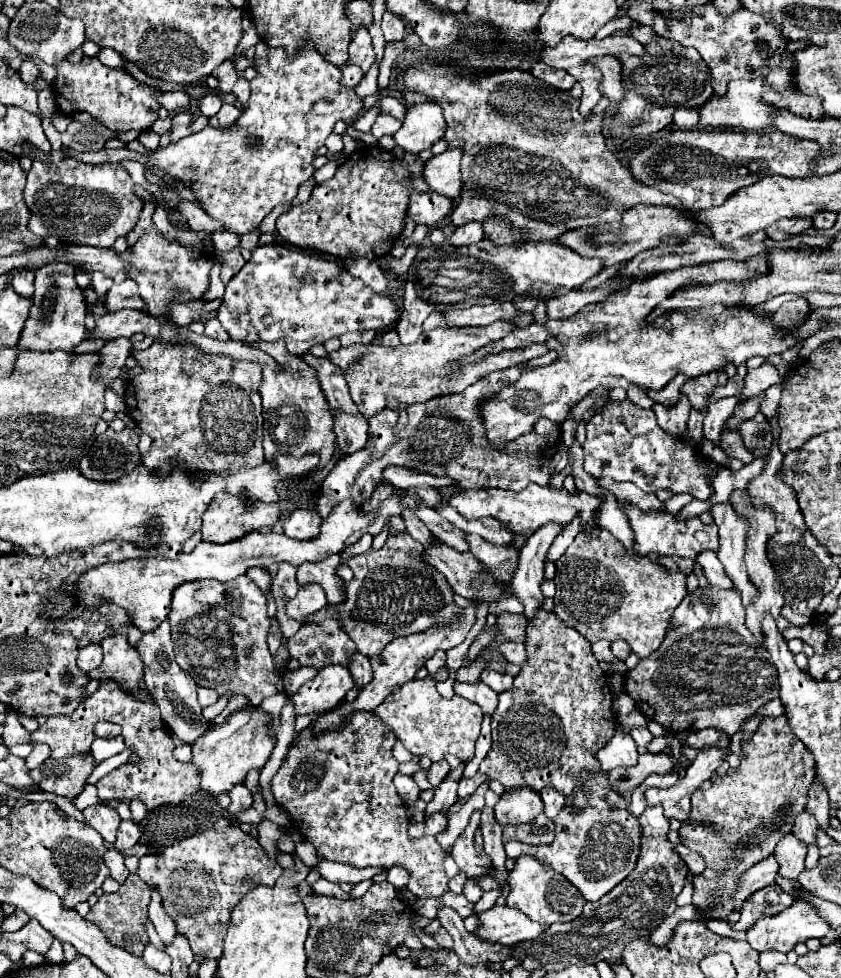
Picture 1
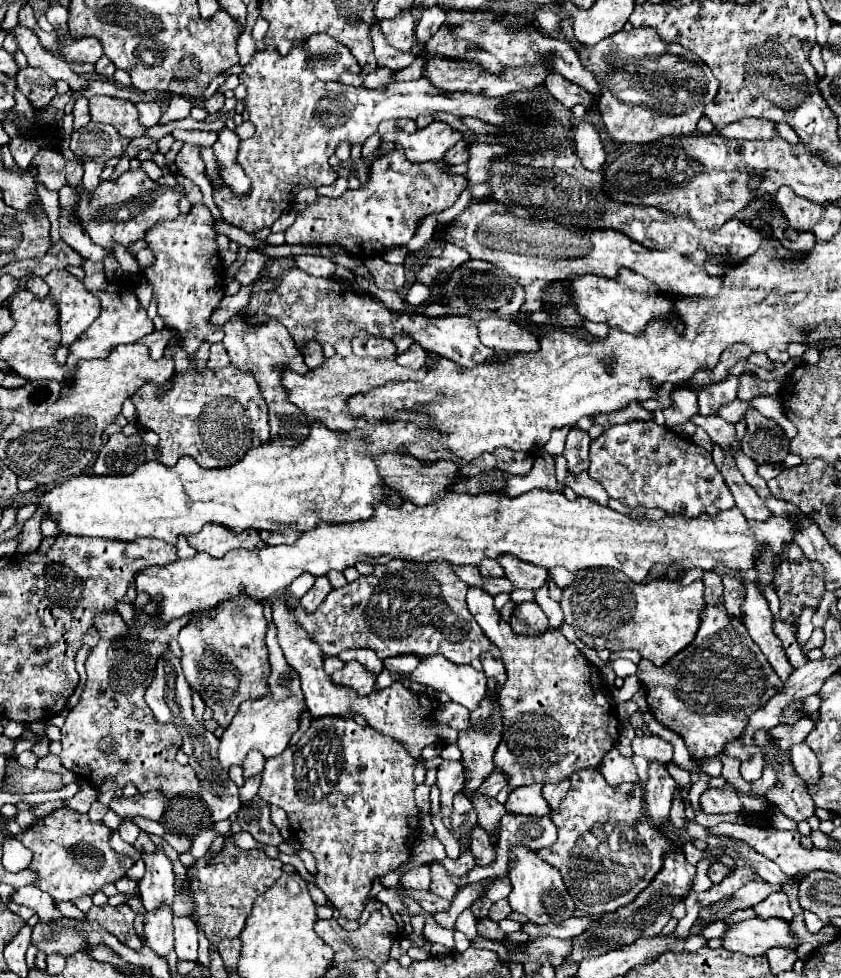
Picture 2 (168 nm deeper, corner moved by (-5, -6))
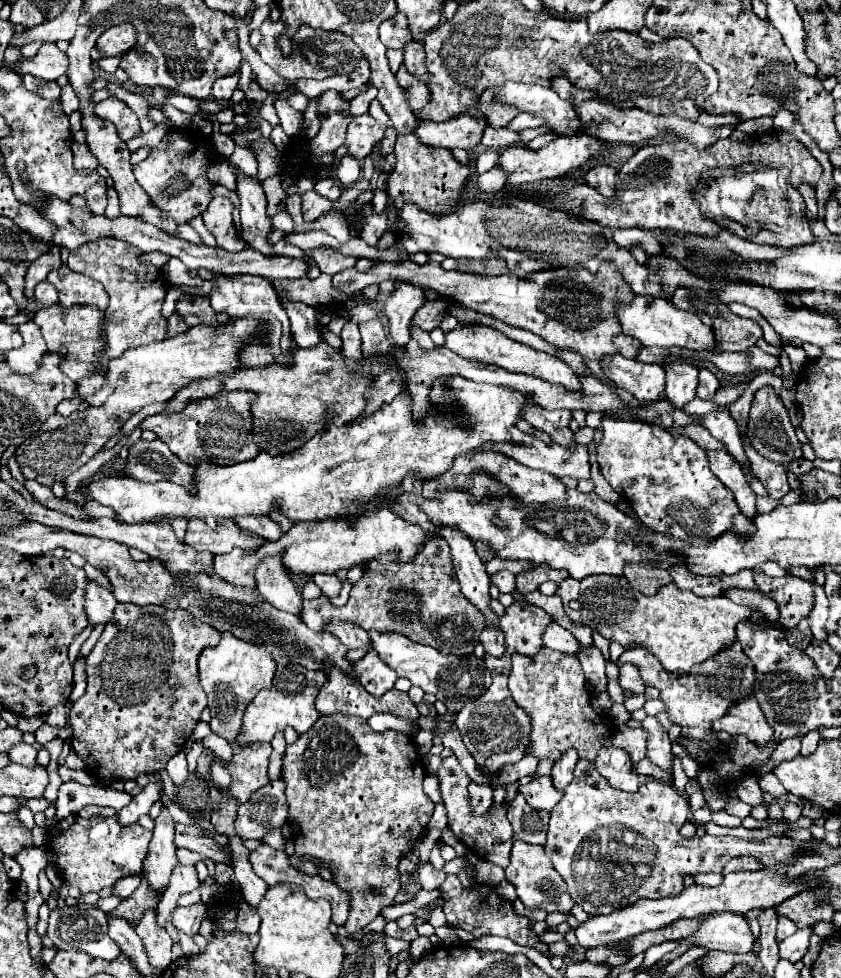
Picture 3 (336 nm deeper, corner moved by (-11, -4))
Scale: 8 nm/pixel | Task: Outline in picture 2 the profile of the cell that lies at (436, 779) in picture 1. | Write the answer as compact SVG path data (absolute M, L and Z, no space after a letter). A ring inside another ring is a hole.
M443 760L443 764L437 768L437 788L441 792L441 820L451 830L453 796L465 788L463 764L457 760Z

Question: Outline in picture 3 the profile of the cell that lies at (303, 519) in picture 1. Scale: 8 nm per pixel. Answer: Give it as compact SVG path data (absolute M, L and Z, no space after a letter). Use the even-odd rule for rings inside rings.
M237 516L235 522L243 528L243 530L249 530L257 536L263 536L267 542L275 542L281 538L281 530L279 530L279 524L273 522L271 518L257 518L257 516Z

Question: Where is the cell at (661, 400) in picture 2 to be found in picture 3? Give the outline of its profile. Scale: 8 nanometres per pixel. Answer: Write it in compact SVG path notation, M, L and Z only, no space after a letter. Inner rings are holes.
M615 354L605 356L601 366L619 388L633 394L639 402L659 400L665 390L665 368L661 364L645 364Z

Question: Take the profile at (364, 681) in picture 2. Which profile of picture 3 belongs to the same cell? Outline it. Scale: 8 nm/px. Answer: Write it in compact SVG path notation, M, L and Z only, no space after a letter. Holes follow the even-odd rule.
M369 650L361 660L357 660L353 664L353 672L357 680L365 686L365 690L373 696L383 696L387 690L393 688L397 680L395 670L385 666L379 654L375 654L375 650Z

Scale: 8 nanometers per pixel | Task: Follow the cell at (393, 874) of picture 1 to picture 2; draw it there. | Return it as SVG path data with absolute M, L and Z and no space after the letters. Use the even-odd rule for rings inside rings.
M427 864L417 866L417 868L409 870L409 872L401 878L401 882L403 882L405 886L417 888L417 890L427 890L429 884L431 884L431 870L429 870Z

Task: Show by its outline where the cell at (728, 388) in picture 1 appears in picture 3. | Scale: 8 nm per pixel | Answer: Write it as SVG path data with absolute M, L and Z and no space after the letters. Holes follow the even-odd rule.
M701 370L701 372L699 372L697 396L703 398L703 400L711 400L717 390L719 390L719 380L717 380L709 370Z

